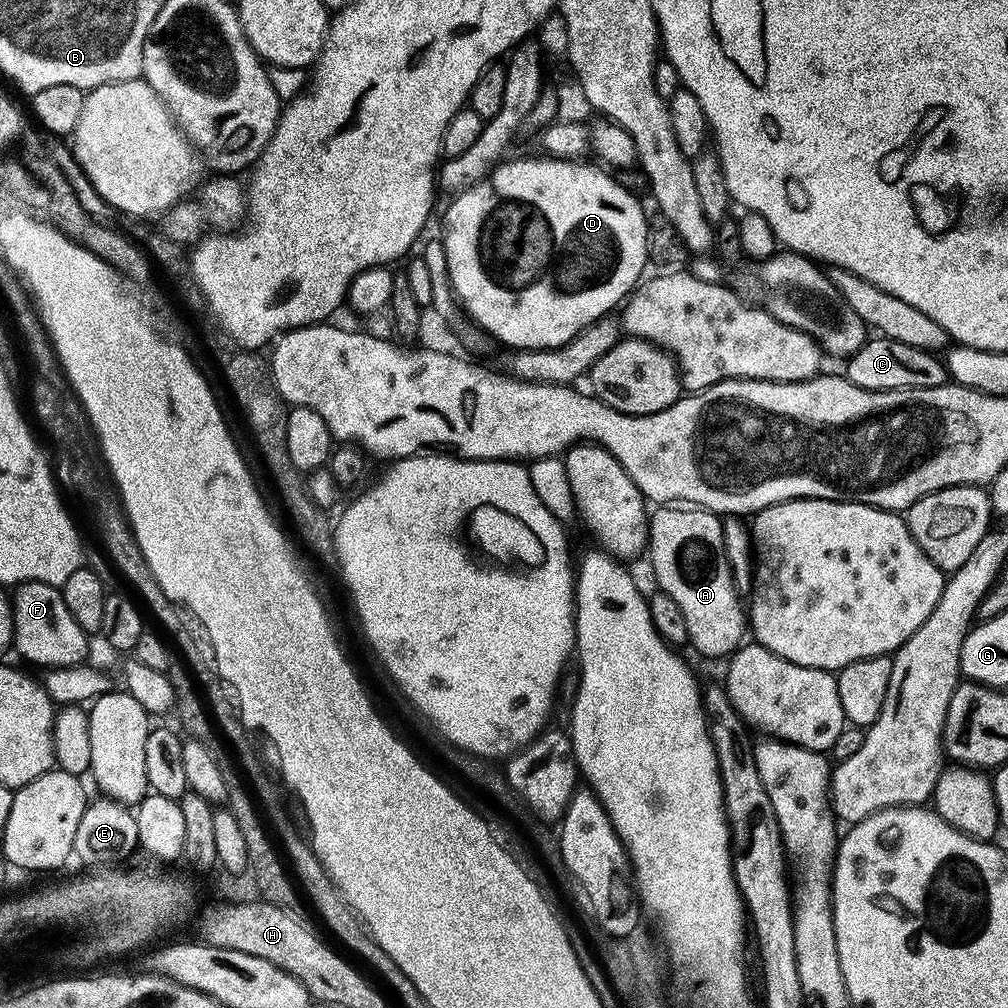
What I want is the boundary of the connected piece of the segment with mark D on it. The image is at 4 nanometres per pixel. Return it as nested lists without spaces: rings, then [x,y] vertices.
[[[547,154],[528,156],[525,160],[505,159],[483,180],[470,188],[461,191],[456,200],[444,212],[444,241],[446,266],[449,282],[459,307],[468,311],[475,327],[481,333],[487,334],[493,340],[501,340],[509,344],[512,350],[560,348],[569,343],[581,331],[590,327],[597,320],[609,315],[612,307],[623,305],[626,297],[641,283],[645,275],[644,266],[649,263],[647,252],[647,215],[646,208],[640,205],[640,200],[624,184],[619,184],[613,173],[599,163],[583,164],[583,159],[561,160]]]

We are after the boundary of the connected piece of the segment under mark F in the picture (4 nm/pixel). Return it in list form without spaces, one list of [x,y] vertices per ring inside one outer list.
[[[27,580],[25,584],[15,585],[11,598],[14,652],[22,659],[37,664],[40,670],[69,668],[85,663],[89,633],[84,632],[78,622],[74,622],[74,614],[70,614],[64,593],[57,585]]]

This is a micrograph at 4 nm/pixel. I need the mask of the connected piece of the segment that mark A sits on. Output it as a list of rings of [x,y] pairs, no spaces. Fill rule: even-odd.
[[[660,506],[650,516],[648,526],[647,555],[652,555],[652,572],[656,575],[659,591],[670,594],[686,618],[688,644],[696,647],[704,656],[724,656],[741,647],[746,636],[746,612],[740,609],[740,600],[735,582],[732,580],[731,566],[723,546],[722,520],[715,512],[695,506]]]

